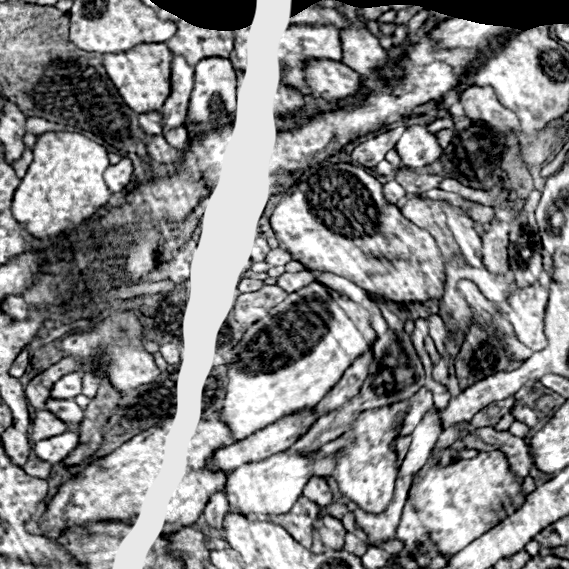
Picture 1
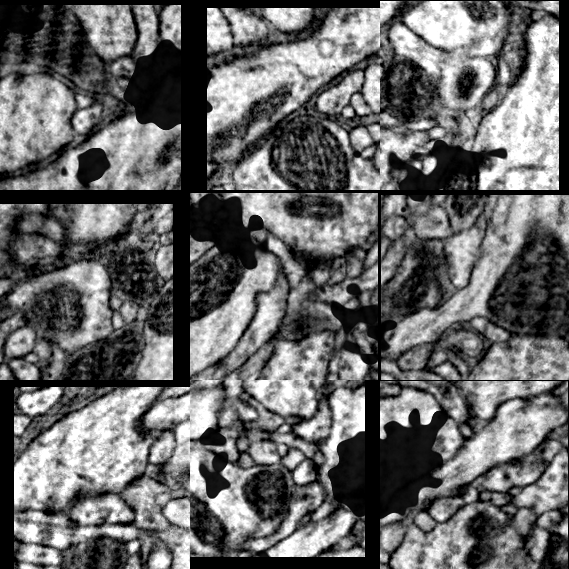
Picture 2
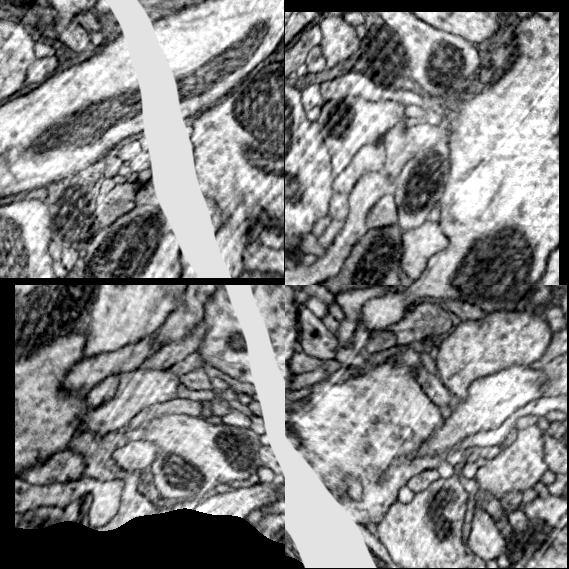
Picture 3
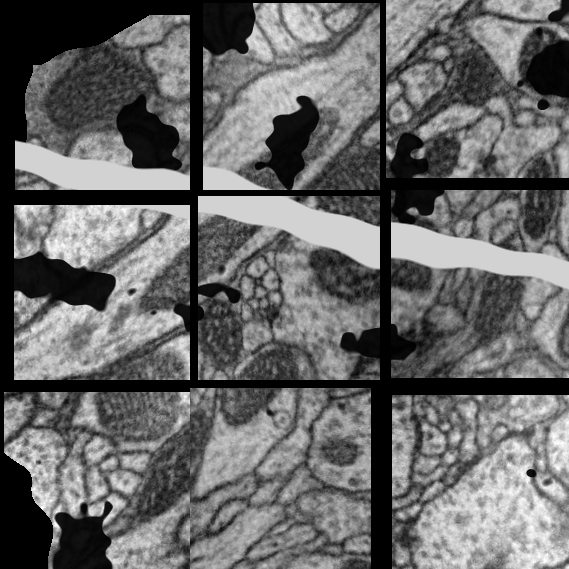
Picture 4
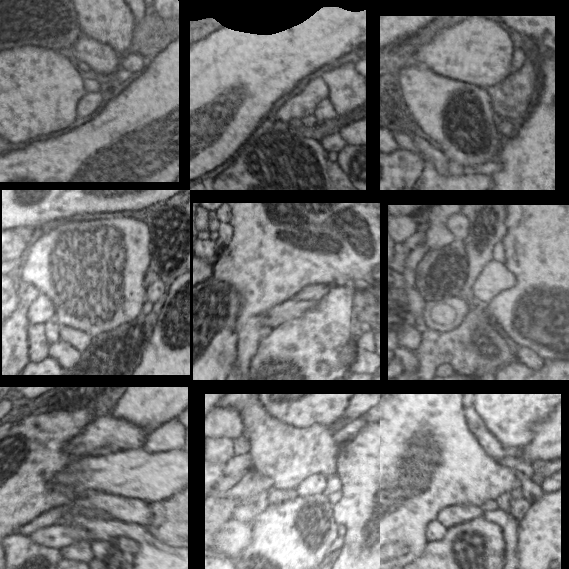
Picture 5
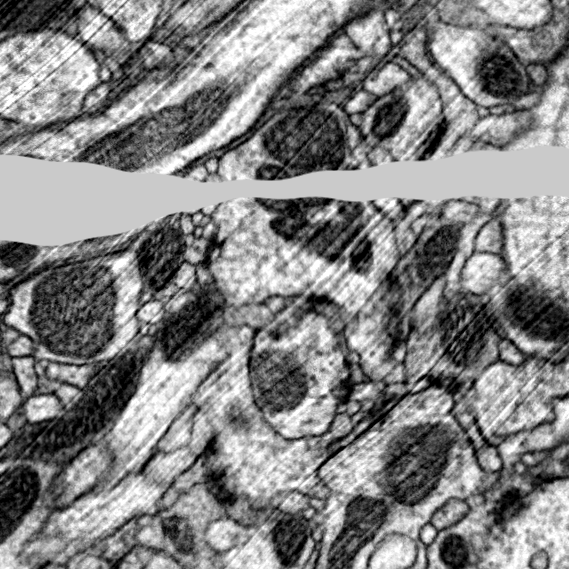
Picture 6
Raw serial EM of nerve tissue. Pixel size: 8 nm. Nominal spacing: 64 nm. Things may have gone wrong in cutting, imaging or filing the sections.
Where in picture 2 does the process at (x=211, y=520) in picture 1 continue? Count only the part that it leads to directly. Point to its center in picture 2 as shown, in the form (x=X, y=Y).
(x=163, y=449)

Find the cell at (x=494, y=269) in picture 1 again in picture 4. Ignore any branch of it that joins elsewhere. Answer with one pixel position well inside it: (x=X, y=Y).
(x=514, y=150)

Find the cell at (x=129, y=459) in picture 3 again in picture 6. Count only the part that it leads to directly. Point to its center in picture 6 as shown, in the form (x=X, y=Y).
(x=223, y=534)

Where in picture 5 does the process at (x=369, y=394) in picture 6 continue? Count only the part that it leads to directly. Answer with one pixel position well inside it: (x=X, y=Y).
(x=368, y=361)

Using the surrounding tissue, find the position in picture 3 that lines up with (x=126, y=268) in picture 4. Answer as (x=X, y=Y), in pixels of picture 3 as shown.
(x=0, y=117)

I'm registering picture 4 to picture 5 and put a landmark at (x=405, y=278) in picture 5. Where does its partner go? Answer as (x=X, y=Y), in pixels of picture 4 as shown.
(x=459, y=313)

